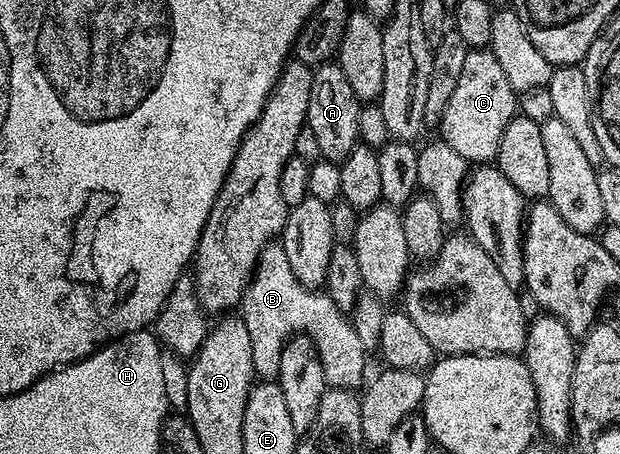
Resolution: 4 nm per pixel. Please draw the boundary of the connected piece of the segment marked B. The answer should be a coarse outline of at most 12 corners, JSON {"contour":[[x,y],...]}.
{"contour":[[268,244],[243,294],[253,368],[278,379],[310,338],[332,387],[364,385],[369,354],[326,292]]}

